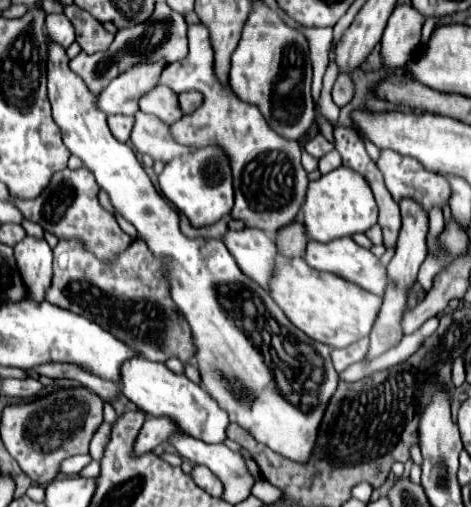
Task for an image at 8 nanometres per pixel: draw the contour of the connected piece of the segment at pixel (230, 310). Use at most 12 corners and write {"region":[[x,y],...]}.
{"region":[[65,48],[65,146],[155,256],[205,390],[297,464],[339,382],[221,240],[187,238]]}

